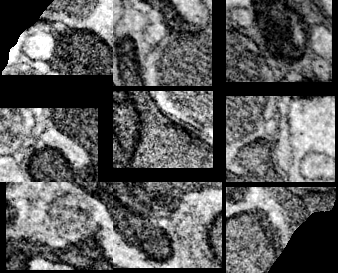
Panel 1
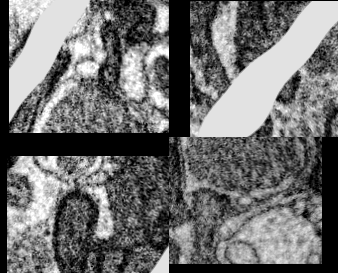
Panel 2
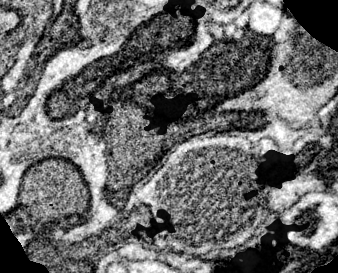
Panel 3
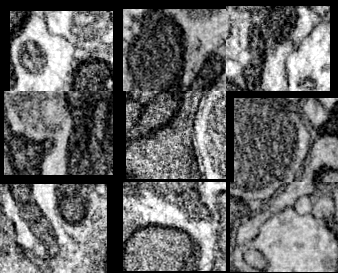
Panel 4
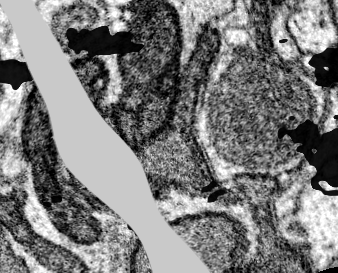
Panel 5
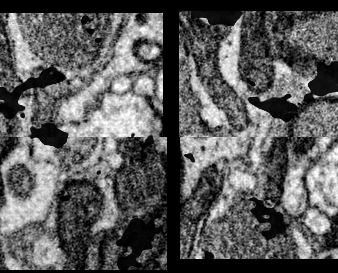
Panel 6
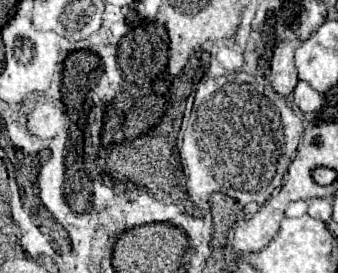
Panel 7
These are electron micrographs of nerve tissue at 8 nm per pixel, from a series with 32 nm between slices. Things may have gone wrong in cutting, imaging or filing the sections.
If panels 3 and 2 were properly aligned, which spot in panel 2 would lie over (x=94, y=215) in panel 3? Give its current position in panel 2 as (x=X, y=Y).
(x=180, y=239)

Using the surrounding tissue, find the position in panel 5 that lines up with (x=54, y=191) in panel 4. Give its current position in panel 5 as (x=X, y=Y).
(x=52, y=222)

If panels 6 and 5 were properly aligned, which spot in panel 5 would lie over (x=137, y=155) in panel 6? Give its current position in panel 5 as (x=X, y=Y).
(x=143, y=16)

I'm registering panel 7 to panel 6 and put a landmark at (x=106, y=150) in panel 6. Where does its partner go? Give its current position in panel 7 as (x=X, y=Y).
(x=109, y=17)

